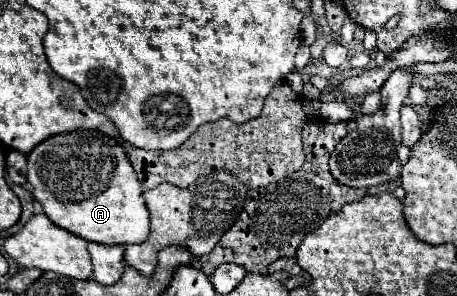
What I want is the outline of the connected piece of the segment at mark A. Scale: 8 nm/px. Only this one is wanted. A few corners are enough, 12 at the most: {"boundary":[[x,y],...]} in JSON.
{"boundary":[[57,134],[27,156],[35,200],[95,244],[141,244],[149,212],[123,146]]}

